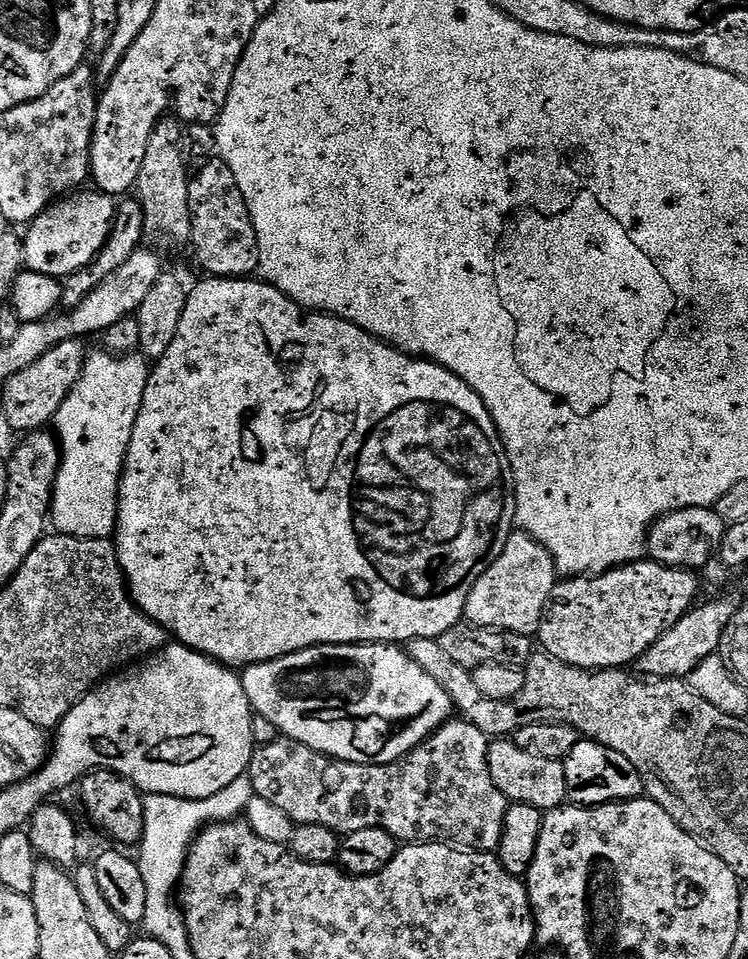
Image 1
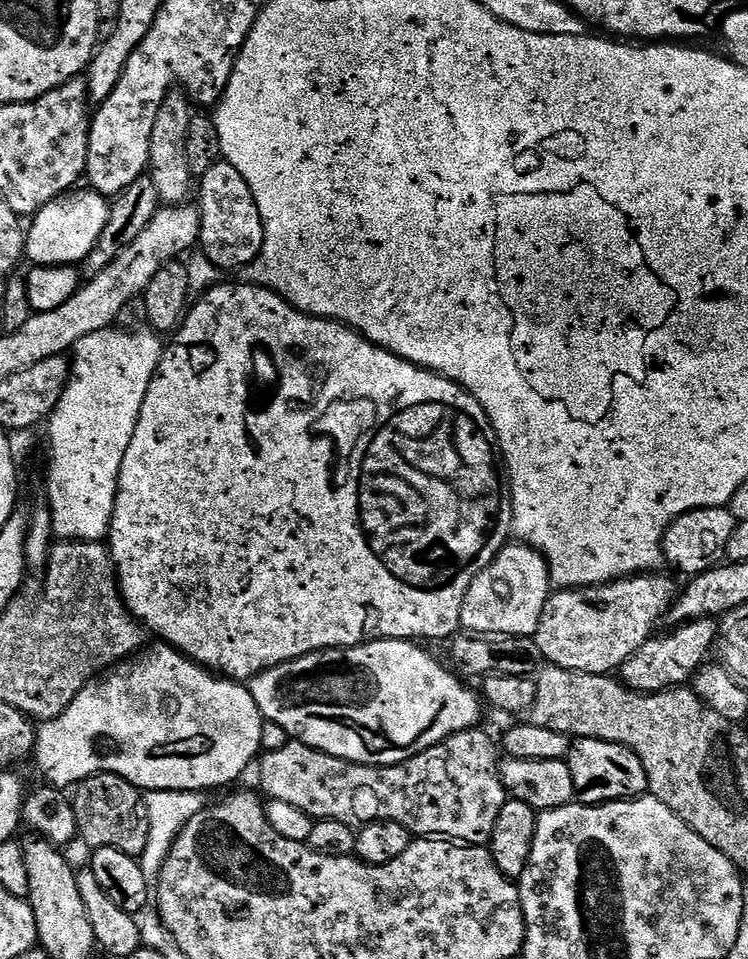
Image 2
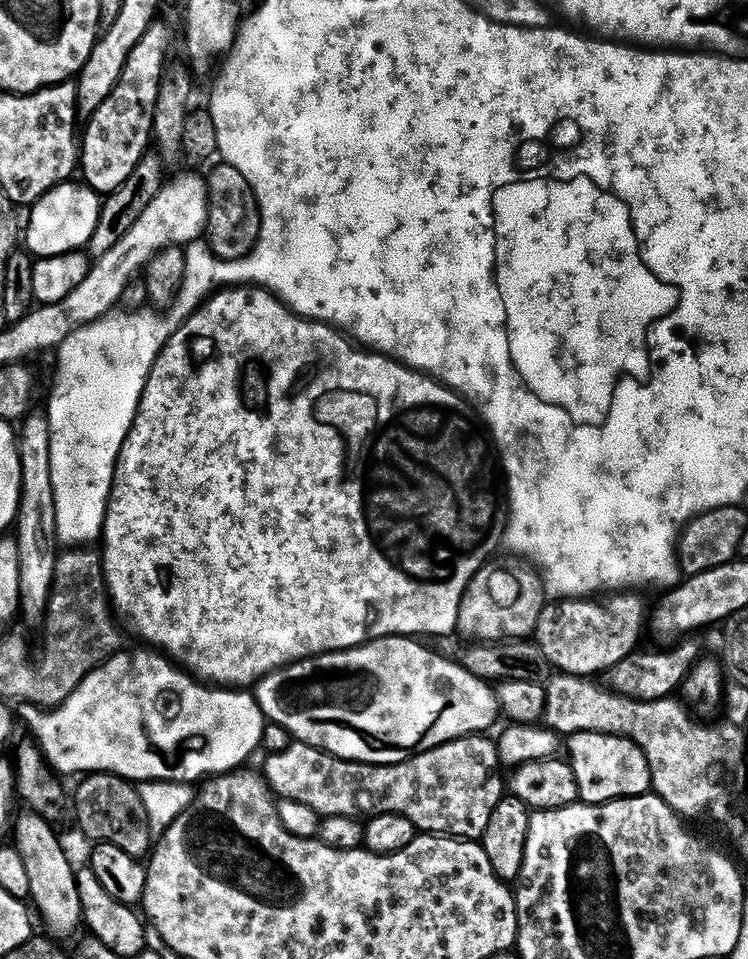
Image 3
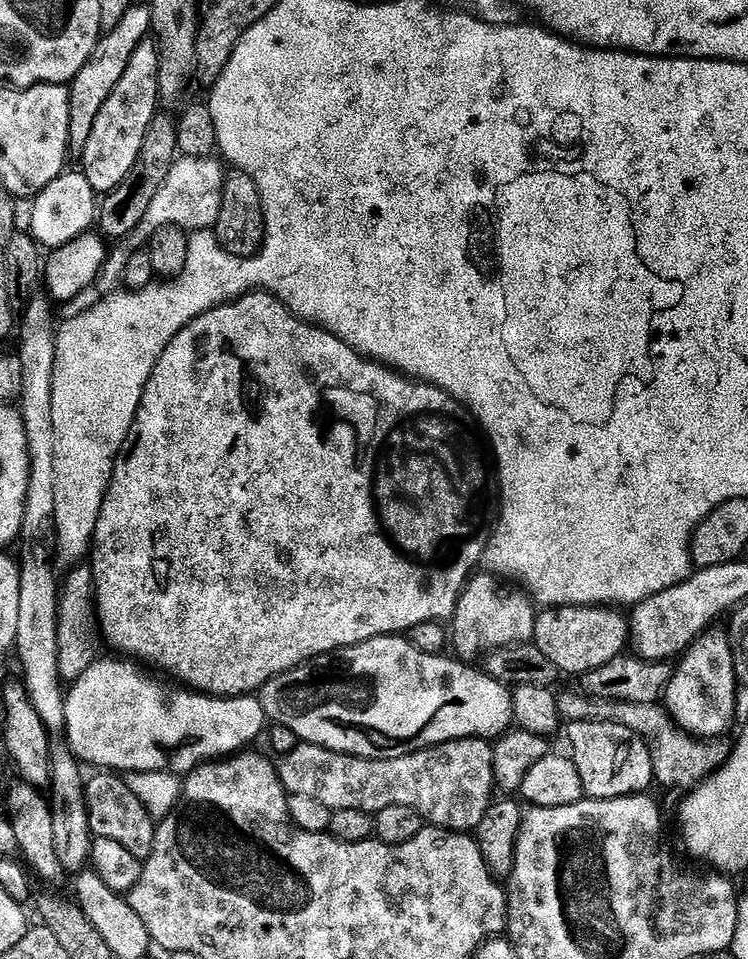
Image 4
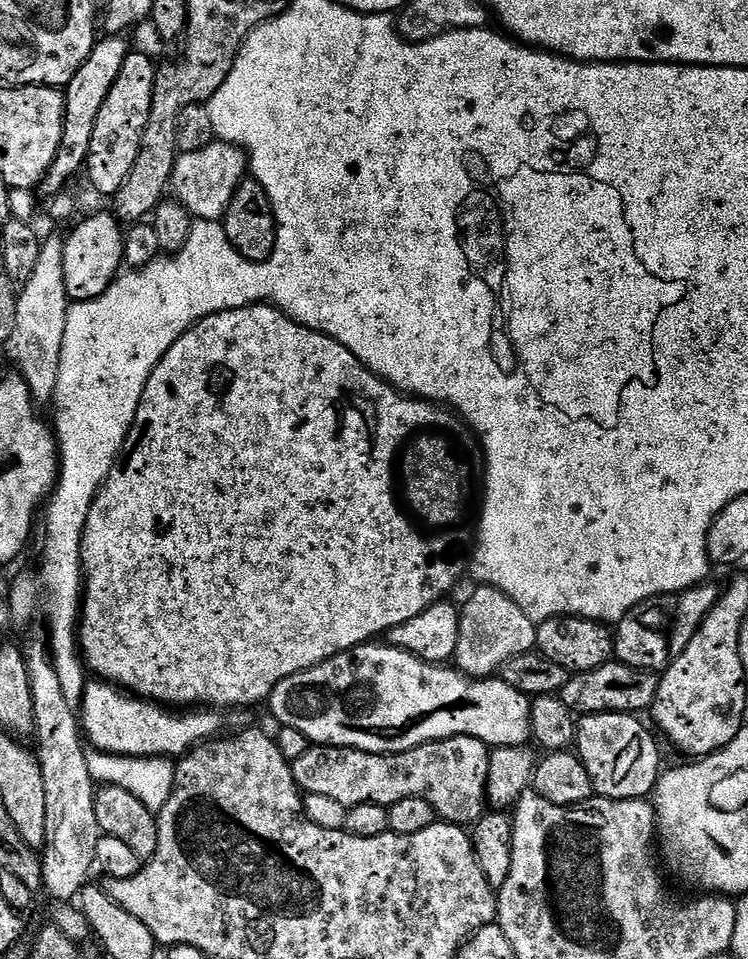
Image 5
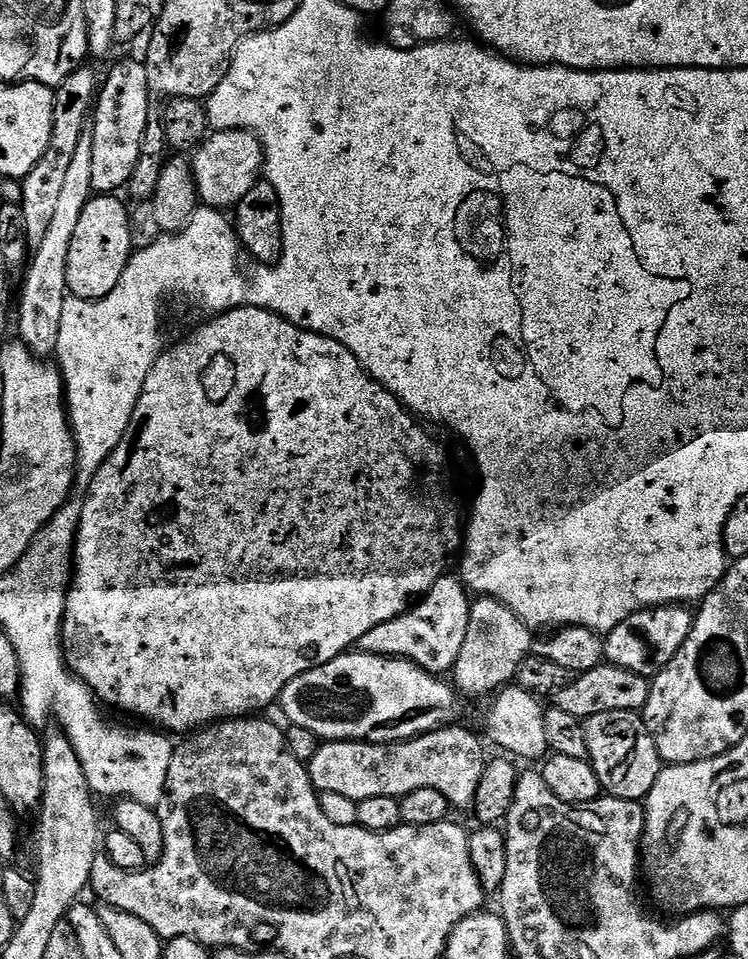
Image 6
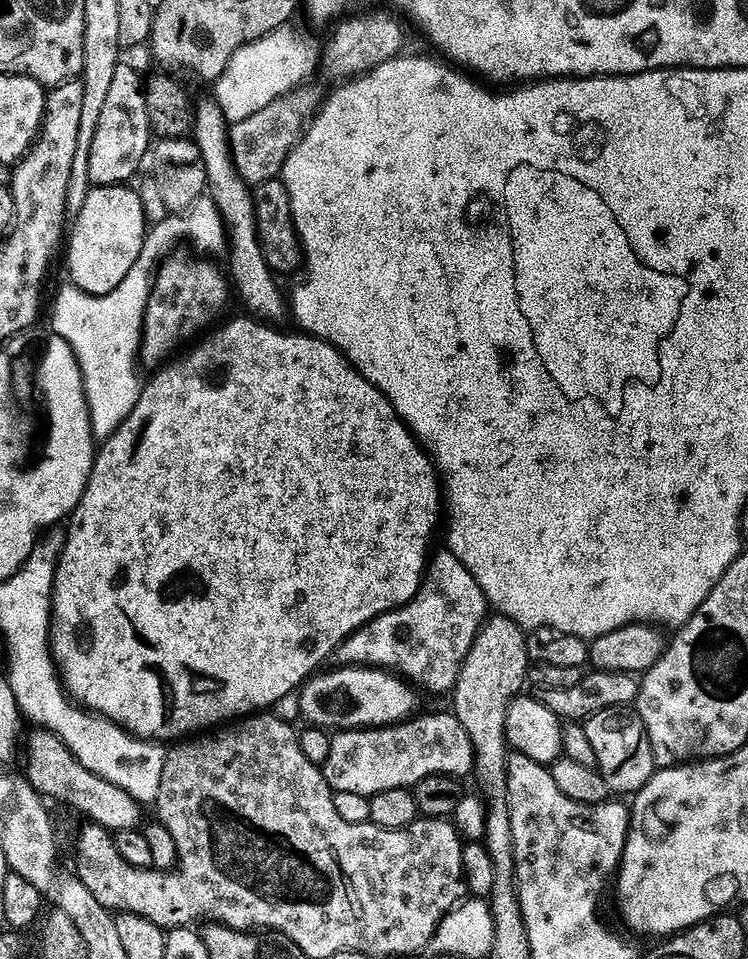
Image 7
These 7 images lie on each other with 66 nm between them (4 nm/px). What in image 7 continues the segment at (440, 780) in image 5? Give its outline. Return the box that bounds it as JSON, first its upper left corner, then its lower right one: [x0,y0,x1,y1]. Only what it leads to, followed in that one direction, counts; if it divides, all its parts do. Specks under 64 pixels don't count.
[322,711,476,798]

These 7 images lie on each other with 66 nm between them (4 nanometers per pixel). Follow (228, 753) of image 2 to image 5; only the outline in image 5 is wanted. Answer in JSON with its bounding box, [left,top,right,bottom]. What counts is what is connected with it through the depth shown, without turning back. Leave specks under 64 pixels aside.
[82,683,221,758]

